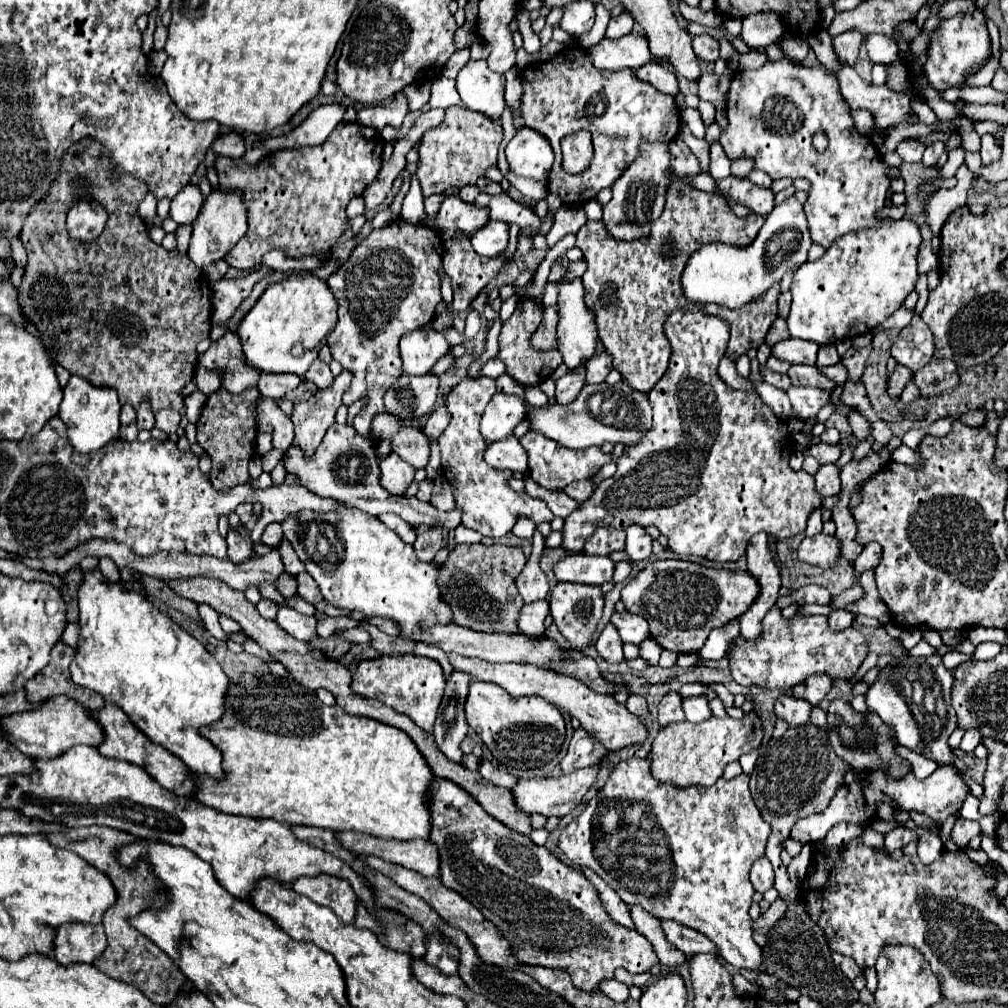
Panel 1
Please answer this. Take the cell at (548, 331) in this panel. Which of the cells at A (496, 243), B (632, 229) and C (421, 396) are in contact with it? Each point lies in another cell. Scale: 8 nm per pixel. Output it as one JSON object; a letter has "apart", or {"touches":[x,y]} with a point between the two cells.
{"A":"apart","B":"apart","C":"apart"}

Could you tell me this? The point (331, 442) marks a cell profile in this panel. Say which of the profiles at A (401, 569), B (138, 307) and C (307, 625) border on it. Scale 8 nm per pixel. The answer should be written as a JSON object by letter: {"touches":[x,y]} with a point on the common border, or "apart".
{"A":{"touches":[360,509]},"B":"apart","C":"apart"}

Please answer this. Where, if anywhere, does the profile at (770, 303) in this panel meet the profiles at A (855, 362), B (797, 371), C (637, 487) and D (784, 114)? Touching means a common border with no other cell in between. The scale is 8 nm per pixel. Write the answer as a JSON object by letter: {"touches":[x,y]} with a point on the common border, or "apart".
{"A":"apart","B":"apart","C":{"touches":[729,332]},"D":"apart"}

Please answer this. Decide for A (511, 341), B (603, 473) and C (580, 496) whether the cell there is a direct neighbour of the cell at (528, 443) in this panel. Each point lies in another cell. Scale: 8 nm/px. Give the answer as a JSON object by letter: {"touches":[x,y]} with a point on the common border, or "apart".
{"A":"apart","B":{"touches":[601,466]},"C":{"touches":[574,481]}}

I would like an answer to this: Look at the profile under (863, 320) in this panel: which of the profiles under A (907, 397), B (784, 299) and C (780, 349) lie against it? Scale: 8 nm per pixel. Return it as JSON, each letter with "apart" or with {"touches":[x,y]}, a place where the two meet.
{"A":"apart","B":{"touches":[791,304]},"C":{"touches":[806,340]}}

